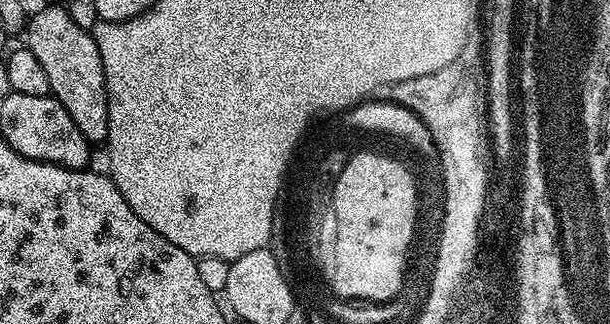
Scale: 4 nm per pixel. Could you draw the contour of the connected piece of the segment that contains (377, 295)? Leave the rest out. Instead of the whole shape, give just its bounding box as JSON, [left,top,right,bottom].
[328,151,418,303]

